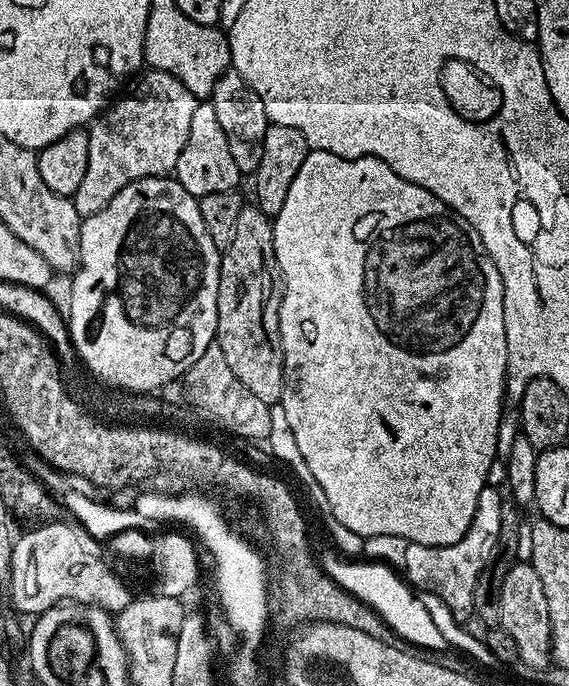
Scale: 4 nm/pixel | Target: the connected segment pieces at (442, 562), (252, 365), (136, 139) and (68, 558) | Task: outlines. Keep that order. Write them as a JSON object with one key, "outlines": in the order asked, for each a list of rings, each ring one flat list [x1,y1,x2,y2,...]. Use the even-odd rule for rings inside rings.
{"outlines":[[[485,486,482,490,482,494,478,494,478,506,474,510,474,518,472,519,472,525,470,526,470,530,466,535,462,538,458,538,458,542,454,542,450,546,422,546,421,544,408,544,406,546,406,562,402,565,403,575,406,577,407,583,411,585,413,589,419,591,429,591,430,594,436,594,442,601,449,607,450,613,454,616,456,620,459,622,467,621,467,616,471,617,473,615,472,611,472,603,474,602,474,590,478,586,478,582,485,575,484,567,487,566,488,563,492,560,492,544,494,548,494,534,499,533,500,527,502,526,502,506,506,502,505,497,502,495,500,497,500,492,496,488,492,488,493,486]],[[246,206,238,214,234,243,220,257,218,326,215,343,226,354,226,366,266,405,281,403,284,395,284,351,280,345,280,297,272,220,260,208]],[[148,70,136,82,132,92,125,91,111,107,101,112,87,129,90,159,86,162,86,175,82,177,76,193,70,197,81,218,98,214,98,210,105,208,110,198,114,198,118,190,130,186,130,182,175,173,178,154,182,154,186,138,190,138,190,122,194,118,198,97,190,94,190,90,186,90,186,86,182,86,182,82,178,82,178,78,174,78,174,74,169,72]],[[44,522,39,526,32,526,29,532,21,531,16,537,16,546,12,549,12,575,8,577,8,582,6,585,6,591,12,595,12,604,20,612,25,612,29,618,35,618,40,615,41,612,50,610,55,604,63,604,65,602,71,602,74,604,92,604,95,608,103,608,105,612,109,614,115,614,126,610,126,606,131,600,134,599,134,592,128,589,128,584,119,576,118,573,112,569,112,564,108,561,108,556,104,553,105,545,101,541,96,540,87,532,83,526,77,522,69,522,70,524,48,524,52,522]]]}

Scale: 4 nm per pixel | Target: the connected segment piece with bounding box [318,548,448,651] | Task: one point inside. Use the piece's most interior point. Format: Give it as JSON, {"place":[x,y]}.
{"place":[376,584]}

